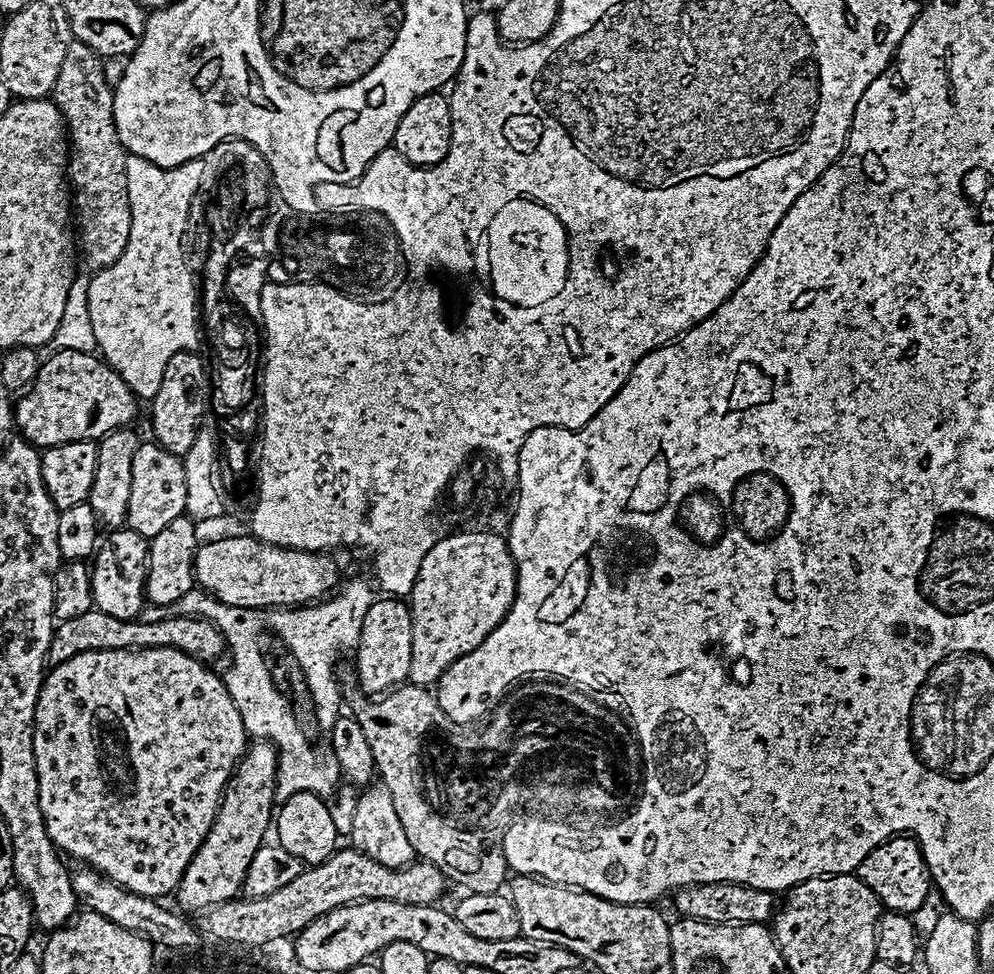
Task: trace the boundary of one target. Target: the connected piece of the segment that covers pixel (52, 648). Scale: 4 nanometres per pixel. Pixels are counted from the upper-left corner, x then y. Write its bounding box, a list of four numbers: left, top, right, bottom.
[47,614,226,666]

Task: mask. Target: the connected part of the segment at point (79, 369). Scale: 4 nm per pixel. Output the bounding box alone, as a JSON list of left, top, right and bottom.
[14,348,136,450]

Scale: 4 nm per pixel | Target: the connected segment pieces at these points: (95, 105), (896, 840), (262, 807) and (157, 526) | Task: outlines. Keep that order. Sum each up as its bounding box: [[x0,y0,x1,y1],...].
[[50,42,130,270],[854,834,930,913],[174,742,278,914],[127,442,186,538]]

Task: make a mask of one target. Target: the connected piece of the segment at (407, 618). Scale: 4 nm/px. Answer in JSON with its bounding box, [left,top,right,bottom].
[356,598,412,694]

